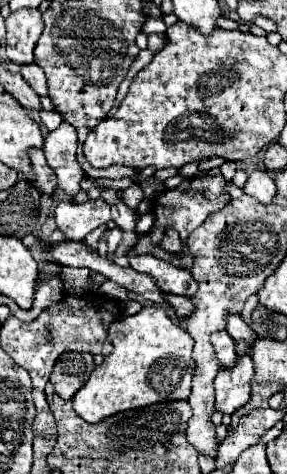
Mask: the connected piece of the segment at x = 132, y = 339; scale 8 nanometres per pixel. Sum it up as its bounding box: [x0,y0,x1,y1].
[72,307,194,423]

